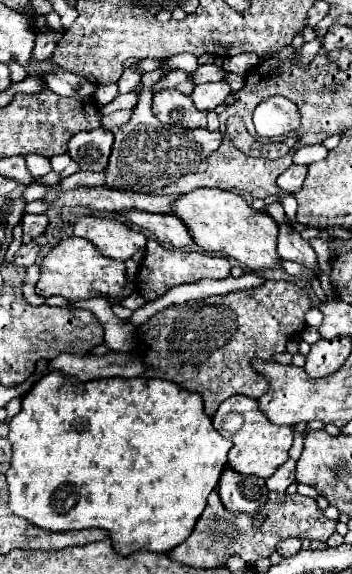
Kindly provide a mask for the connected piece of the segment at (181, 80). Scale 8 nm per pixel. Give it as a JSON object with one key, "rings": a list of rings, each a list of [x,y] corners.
{"rings":[[[171,71],[171,73],[167,73],[161,81],[157,81],[157,83],[153,85],[153,95],[159,93],[161,89],[177,89],[177,91],[189,95],[189,93],[193,91],[193,83],[189,83],[185,71]]]}

